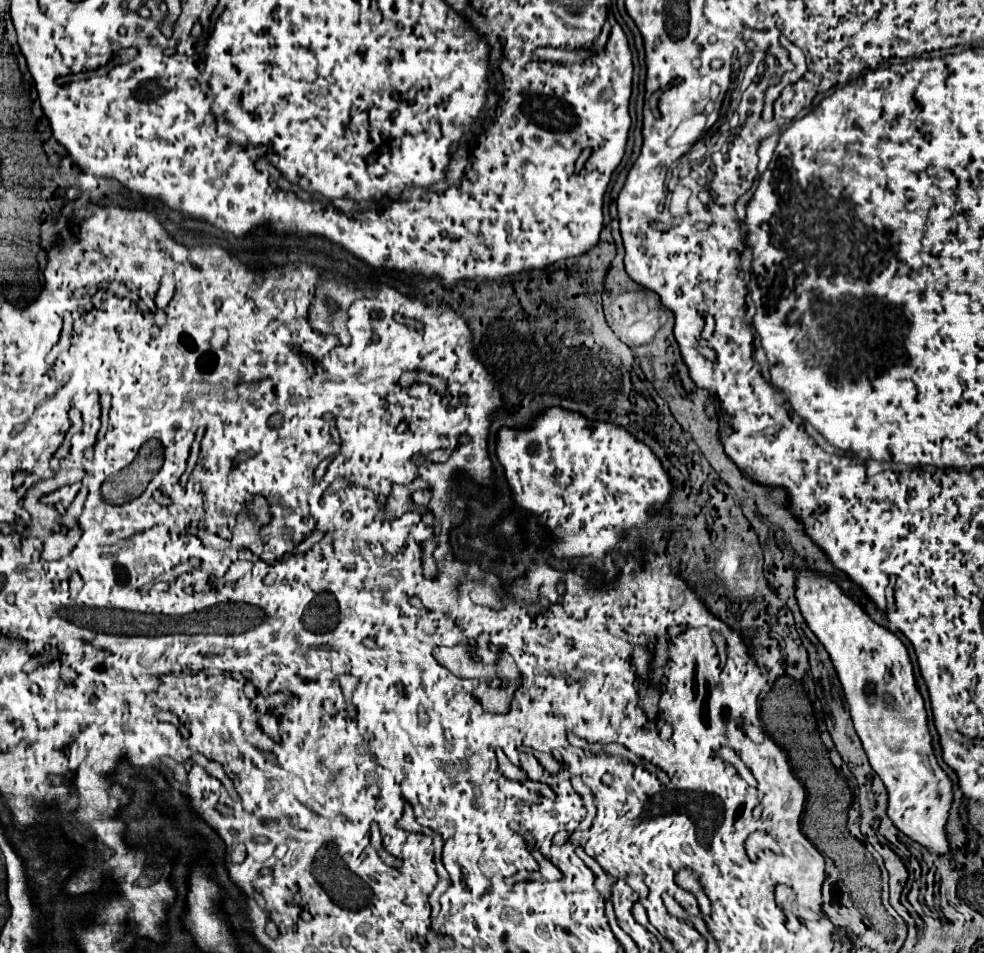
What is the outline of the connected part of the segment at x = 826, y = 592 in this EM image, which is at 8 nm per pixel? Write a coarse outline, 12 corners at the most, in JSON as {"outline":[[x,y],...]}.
{"outline":[[826,577],[796,597],[888,815],[944,855],[952,783],[904,643]]}

